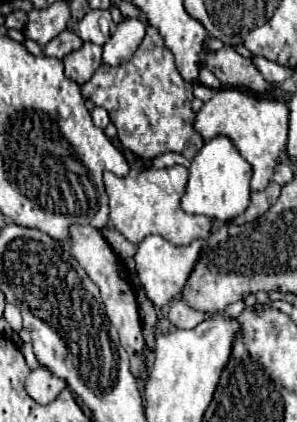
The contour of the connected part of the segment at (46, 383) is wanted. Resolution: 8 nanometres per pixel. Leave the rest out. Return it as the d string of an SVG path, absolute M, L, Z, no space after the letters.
M36 367L26 379L26 393L40 405L52 403L64 389L66 383L58 377L52 377L44 367Z

